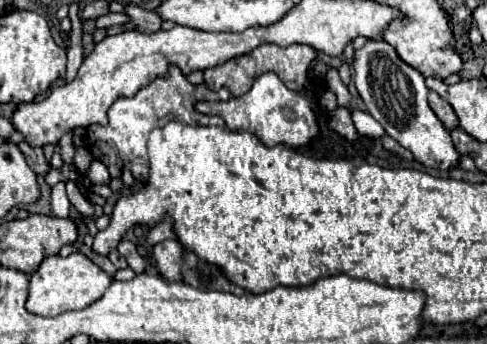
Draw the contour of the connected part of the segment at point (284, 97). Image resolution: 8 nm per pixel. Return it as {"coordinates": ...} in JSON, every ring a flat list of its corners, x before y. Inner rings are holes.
{"coordinates":[[274,72,258,76,254,86,242,96,232,96,226,102,196,102,194,108,202,114,222,116,226,128,230,130,246,130,256,134,264,146,286,144,292,148,300,148,318,134,316,116,310,108,310,102,298,92,286,88,286,84]]}

